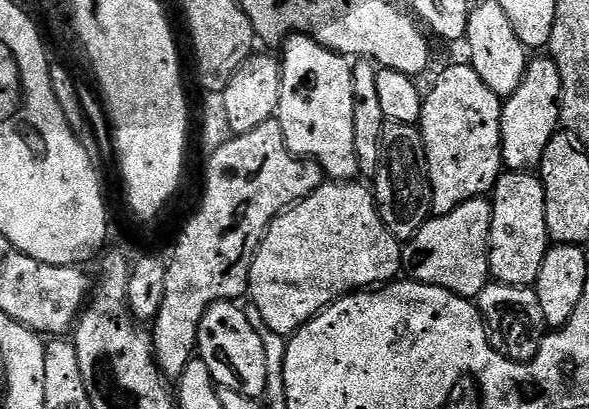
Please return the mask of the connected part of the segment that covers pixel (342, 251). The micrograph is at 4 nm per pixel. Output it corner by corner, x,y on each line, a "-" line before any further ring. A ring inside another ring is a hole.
326,182
292,208
286,208
269,223
259,250
251,262
248,299
259,306
263,319
286,338
302,328
324,308
358,290
384,286
398,279
402,271
402,241
397,240
381,221
373,193
358,182

